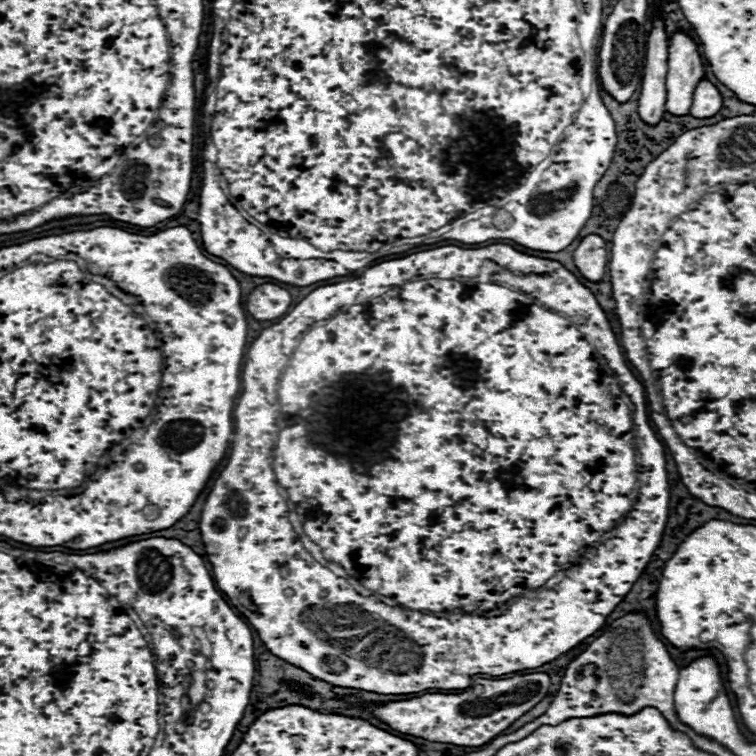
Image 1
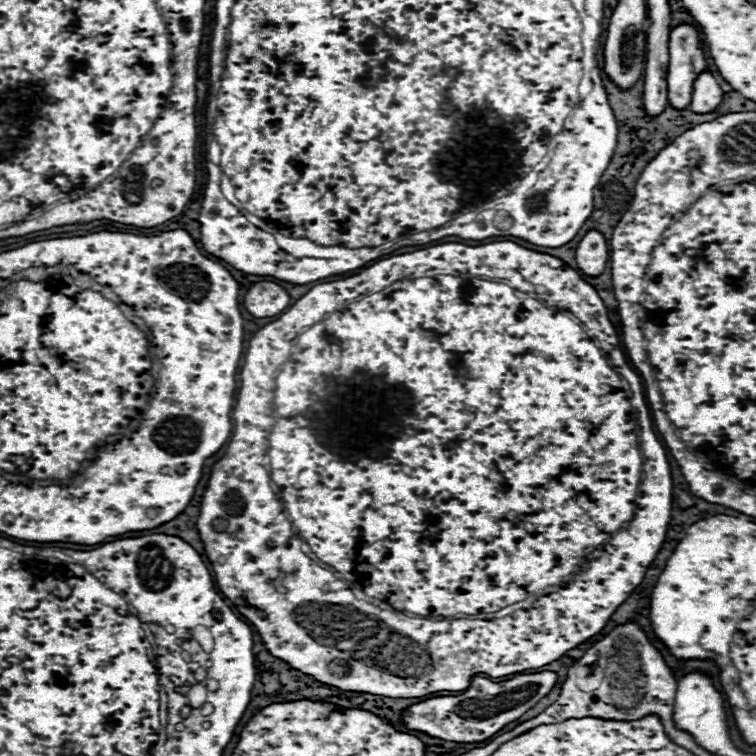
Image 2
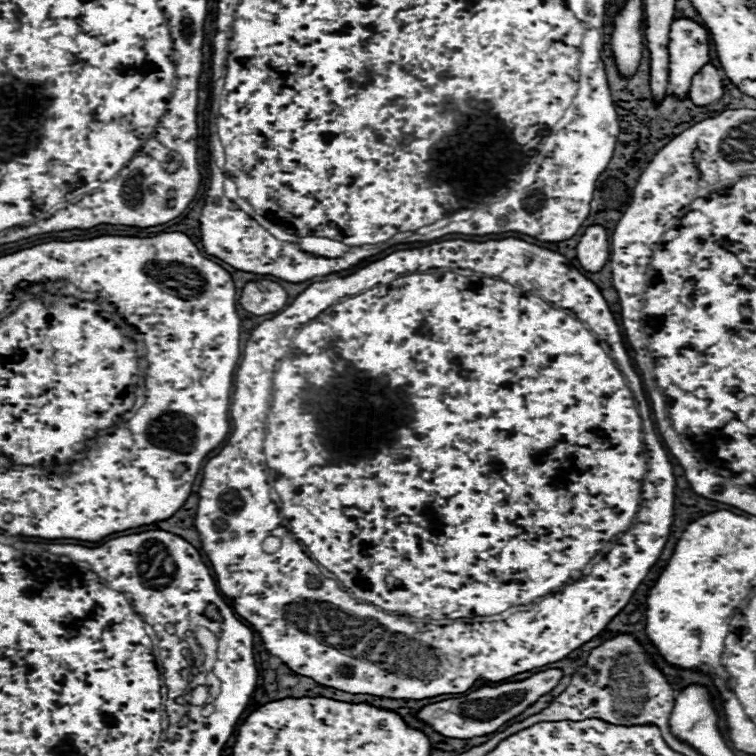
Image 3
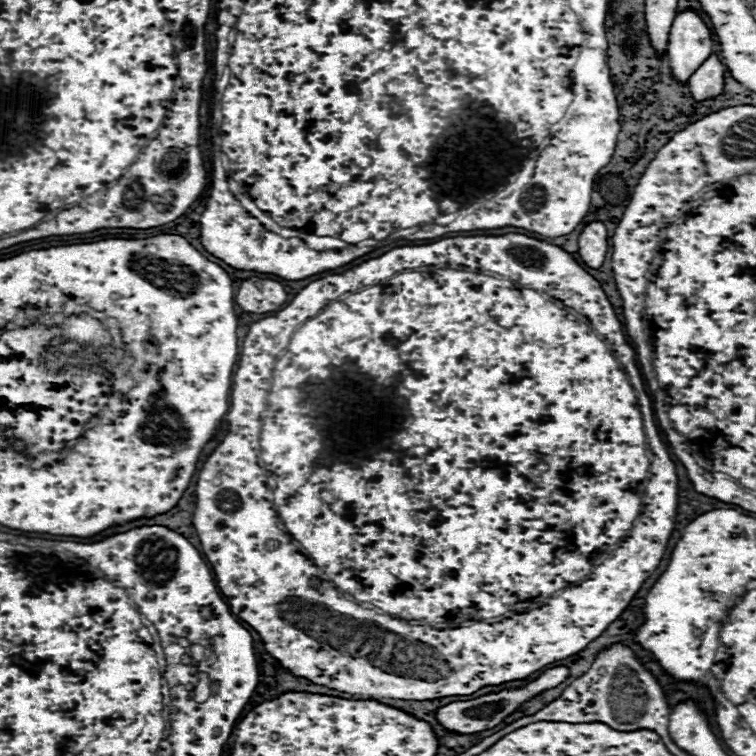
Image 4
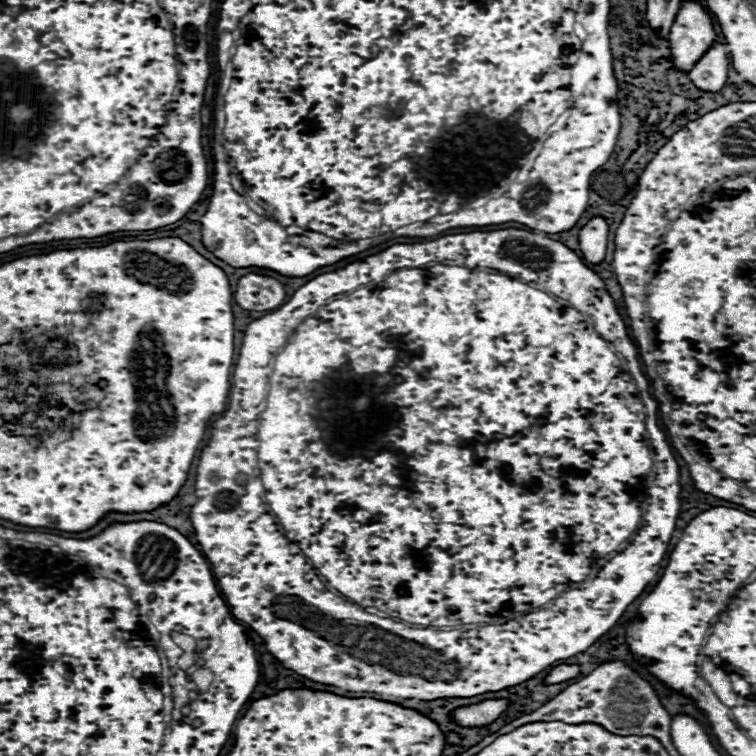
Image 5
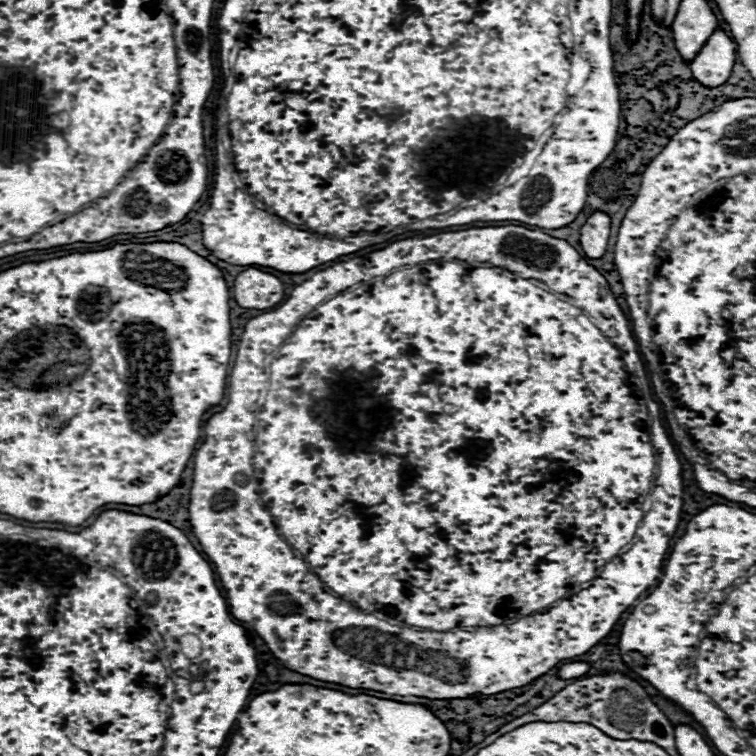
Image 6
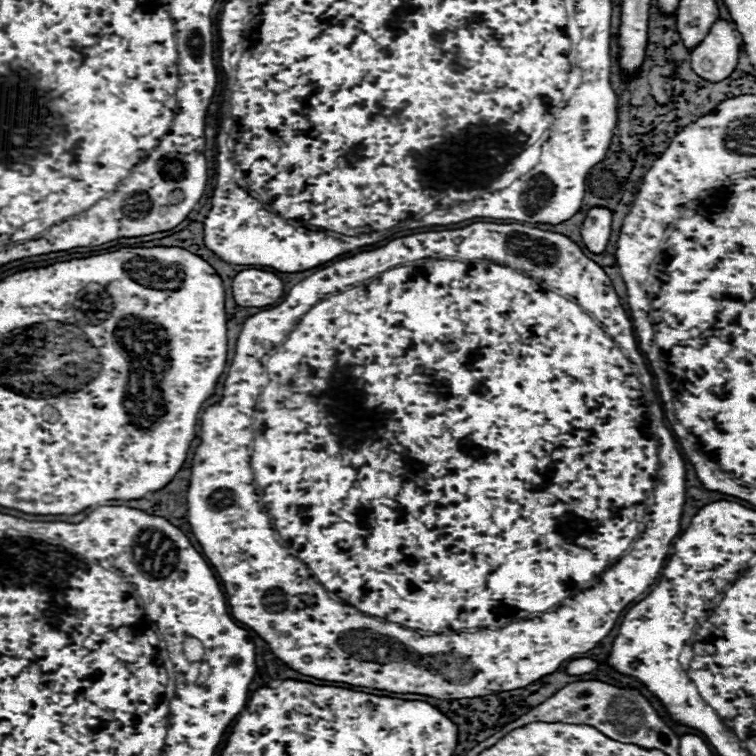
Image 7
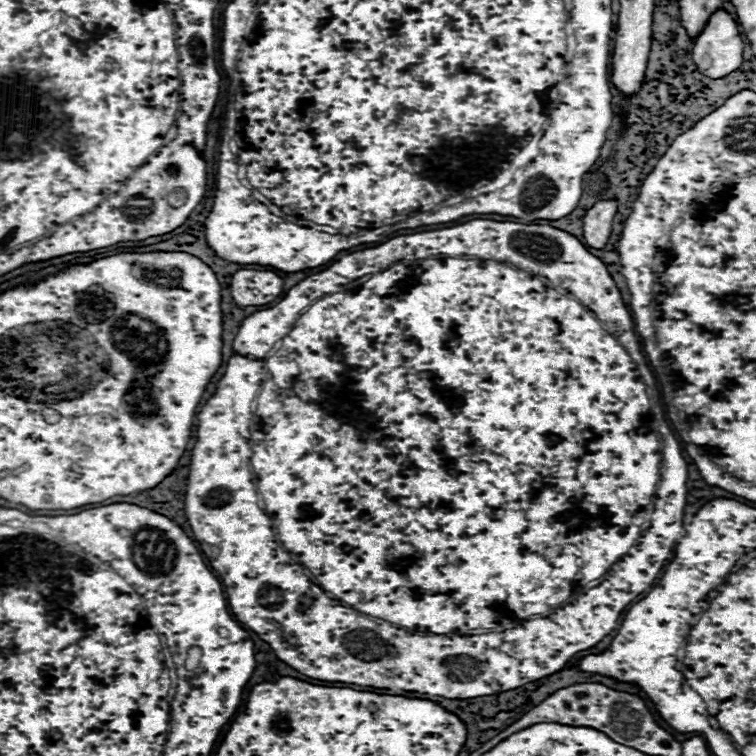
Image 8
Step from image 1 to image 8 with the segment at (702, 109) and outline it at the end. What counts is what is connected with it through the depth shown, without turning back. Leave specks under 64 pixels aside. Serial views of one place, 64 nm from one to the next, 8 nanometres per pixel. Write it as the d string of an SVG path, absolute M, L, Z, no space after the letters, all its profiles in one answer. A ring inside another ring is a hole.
M718 10L694 42L692 60L708 78L722 78L742 64L744 42L738 24L726 10Z

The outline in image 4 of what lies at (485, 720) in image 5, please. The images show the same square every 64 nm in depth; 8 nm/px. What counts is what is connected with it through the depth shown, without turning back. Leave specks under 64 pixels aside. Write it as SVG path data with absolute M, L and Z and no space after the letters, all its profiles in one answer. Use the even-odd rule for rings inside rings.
M556 666L556 668L550 668L546 672L542 672L536 680L532 680L530 684L526 686L520 686L520 688L506 688L506 690L500 690L500 692L492 692L492 694L484 694L484 696L476 696L472 700L460 700L460 702L450 702L438 710L434 710L434 716L438 720L438 724L448 730L448 732L454 732L454 734L476 734L476 732L484 732L484 730L490 730L494 726L498 726L506 716L510 716L512 712L516 712L526 700L534 698L536 694L544 692L544 690L550 690L550 688L556 688L560 682L564 682L568 676L568 668L564 666Z

